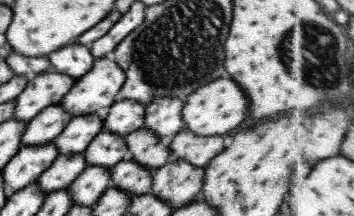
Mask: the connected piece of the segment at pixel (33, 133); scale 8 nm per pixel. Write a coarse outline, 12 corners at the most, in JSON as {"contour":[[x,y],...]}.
{"contour":[[59,104],[26,122],[20,144],[51,143],[71,117]]}

